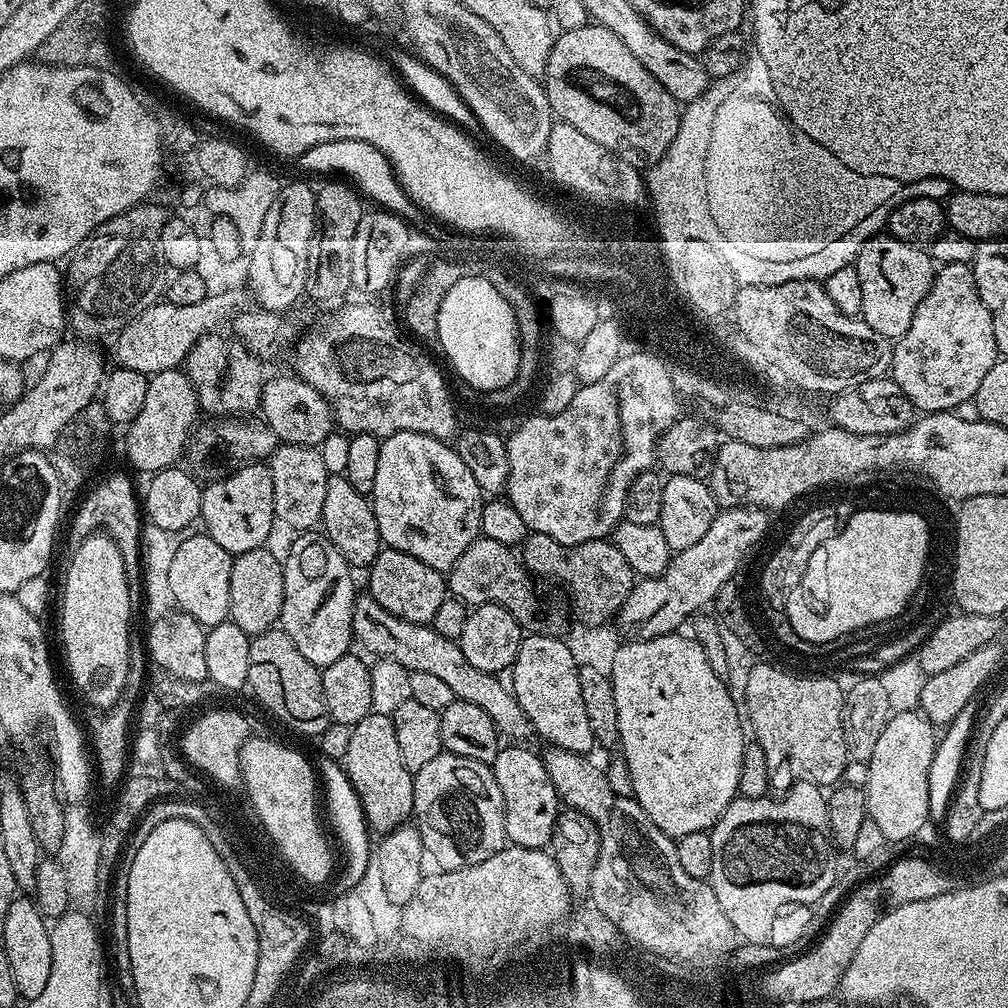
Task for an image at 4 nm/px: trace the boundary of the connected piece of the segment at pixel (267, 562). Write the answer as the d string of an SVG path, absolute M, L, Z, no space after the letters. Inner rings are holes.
M261 546L239 553L232 561L230 570L230 610L229 617L250 638L271 632L277 627L284 597L284 566L281 557L276 557Z

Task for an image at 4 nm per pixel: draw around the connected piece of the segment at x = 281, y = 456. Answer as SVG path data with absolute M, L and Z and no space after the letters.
M281 443L267 461L274 482L275 519L288 528L312 528L322 521L322 506L326 506L328 471L319 451L307 444Z

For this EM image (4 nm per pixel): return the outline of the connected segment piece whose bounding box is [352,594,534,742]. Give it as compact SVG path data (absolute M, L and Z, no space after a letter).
M367 594L357 595L352 609L352 635L357 645L361 644L368 652L373 652L373 657L381 660L393 660L398 662L409 672L422 670L426 674L434 674L437 678L442 678L442 682L450 685L450 690L458 700L474 702L474 706L482 706L486 714L494 722L497 732L501 737L510 739L512 742L524 742L529 735L533 735L534 729L522 706L518 706L515 694L511 687L504 684L499 675L491 672L478 670L478 666L470 666L466 662L466 654L462 654L459 643L454 640L442 638L435 628L427 624L415 624L406 622L390 610L382 610L378 602L372 596Z

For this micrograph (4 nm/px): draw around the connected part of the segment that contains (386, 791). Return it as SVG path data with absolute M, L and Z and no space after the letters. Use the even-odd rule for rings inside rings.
M369 712L366 718L352 725L350 747L342 762L345 774L353 784L361 800L367 825L373 833L387 834L405 823L412 816L413 772L406 770L402 754L398 750L398 738L394 734L394 722L391 716Z

